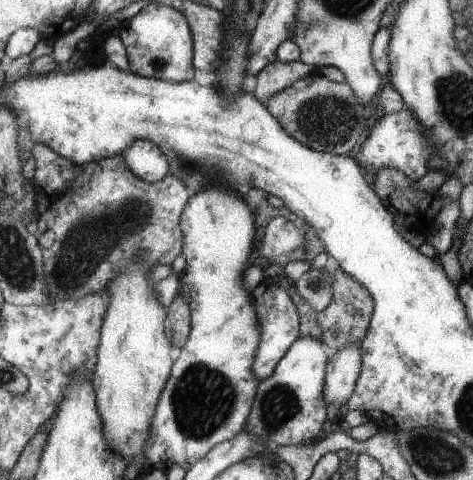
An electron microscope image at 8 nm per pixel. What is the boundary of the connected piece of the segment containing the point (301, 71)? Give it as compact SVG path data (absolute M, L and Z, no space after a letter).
M276 60L256 75L257 86L252 93L267 106L267 100L275 97L276 93L312 75L317 70L318 68L301 60L289 63Z

